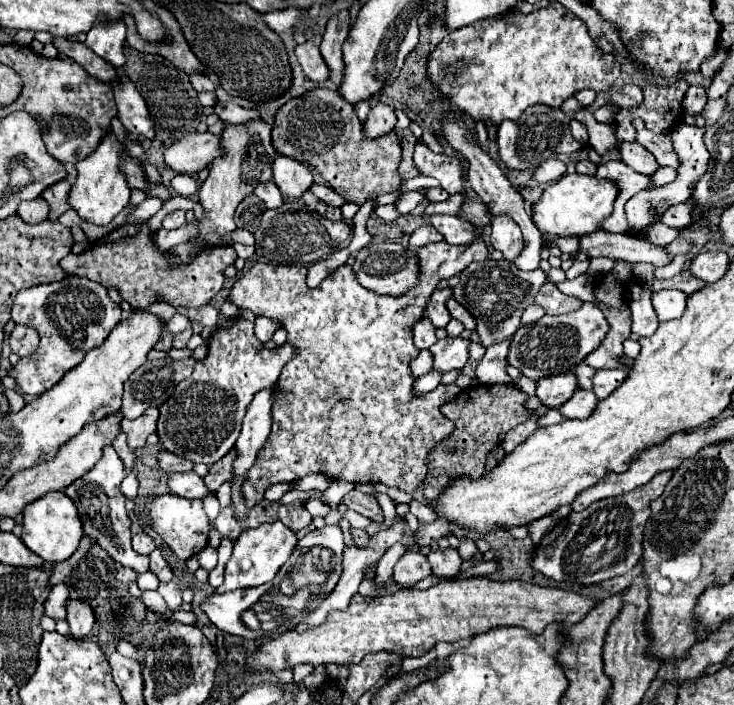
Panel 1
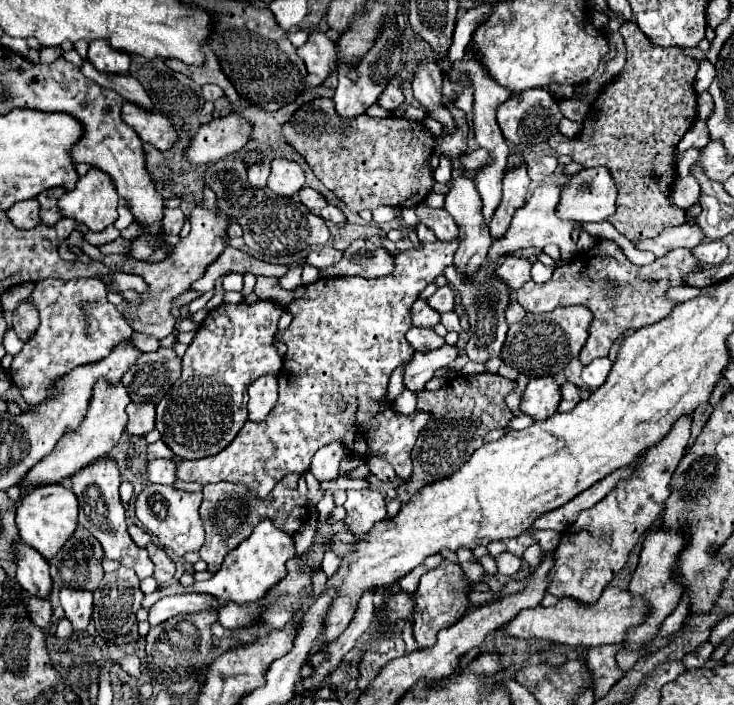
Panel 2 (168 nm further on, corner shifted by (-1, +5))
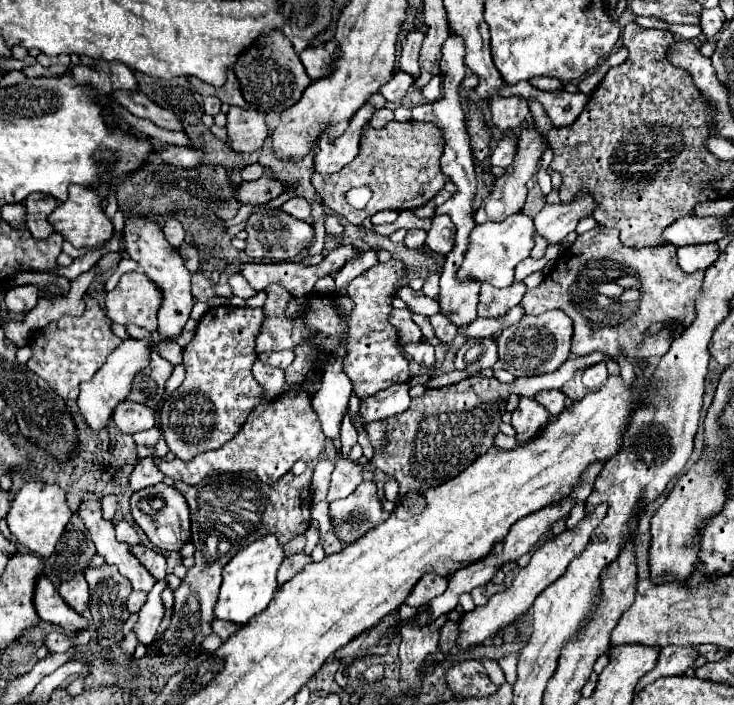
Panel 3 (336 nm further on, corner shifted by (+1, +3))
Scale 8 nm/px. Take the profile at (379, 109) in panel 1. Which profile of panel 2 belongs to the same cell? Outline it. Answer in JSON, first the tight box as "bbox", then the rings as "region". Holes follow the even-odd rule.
{"bbox":[378,82,404,110],"region":[[[390,82],[388,86],[386,86],[386,90],[382,92],[382,98],[378,100],[378,104],[382,106],[382,108],[386,108],[386,110],[394,110],[394,108],[398,108],[400,104],[404,102],[404,92],[402,92],[402,88],[396,84],[396,82]]]}

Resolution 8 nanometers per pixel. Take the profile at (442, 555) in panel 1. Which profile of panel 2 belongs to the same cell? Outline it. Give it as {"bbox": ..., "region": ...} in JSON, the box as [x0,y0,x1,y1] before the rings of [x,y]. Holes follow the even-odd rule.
{"bbox":[412,562,468,650],"region":[[[444,562],[442,566],[426,572],[420,580],[418,592],[416,592],[416,608],[412,614],[412,628],[414,628],[414,640],[418,644],[418,650],[430,648],[436,642],[436,634],[442,628],[452,626],[462,618],[462,614],[468,608],[468,582],[458,564]]]}

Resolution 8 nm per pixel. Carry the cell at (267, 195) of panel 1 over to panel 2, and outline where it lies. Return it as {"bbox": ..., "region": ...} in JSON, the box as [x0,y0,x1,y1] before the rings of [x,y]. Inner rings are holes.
{"bbox":[248,162,270,188],"region":[[[258,162],[258,164],[248,166],[248,180],[252,186],[264,188],[268,174],[270,174],[270,162]]]}

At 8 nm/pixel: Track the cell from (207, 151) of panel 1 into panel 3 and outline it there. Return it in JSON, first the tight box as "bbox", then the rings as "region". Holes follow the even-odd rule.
{"bbox":[226,106,270,154],"region":[[[232,106],[228,112],[226,132],[228,132],[230,148],[244,154],[258,152],[270,134],[262,112],[244,110],[236,106]]]}

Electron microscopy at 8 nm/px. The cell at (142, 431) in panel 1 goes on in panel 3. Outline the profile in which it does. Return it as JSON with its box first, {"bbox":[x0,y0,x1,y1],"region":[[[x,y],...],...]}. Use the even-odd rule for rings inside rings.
{"bbox":[112,400,156,434],"region":[[[124,400],[116,406],[112,420],[124,434],[136,434],[140,430],[150,430],[156,424],[156,412],[144,404]]]}

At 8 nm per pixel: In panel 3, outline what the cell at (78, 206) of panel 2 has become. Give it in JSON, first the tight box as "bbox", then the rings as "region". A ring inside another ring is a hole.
{"bbox":[48,186,114,248],"region":[[[72,186],[72,188],[68,188],[68,192],[70,192],[68,200],[54,208],[54,212],[48,216],[48,222],[74,248],[100,246],[104,240],[108,240],[114,234],[114,226],[112,226],[110,218],[104,214],[104,208],[102,208],[100,192],[96,188],[88,188],[88,186]]]}

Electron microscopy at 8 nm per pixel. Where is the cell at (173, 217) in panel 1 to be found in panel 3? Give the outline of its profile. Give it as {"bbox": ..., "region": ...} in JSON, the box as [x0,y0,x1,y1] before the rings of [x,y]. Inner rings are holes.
{"bbox":[162,218,184,248],"region":[[[168,218],[168,220],[164,222],[164,226],[162,226],[162,232],[164,232],[166,240],[168,240],[174,248],[178,248],[178,246],[182,244],[182,240],[184,240],[184,228],[182,228],[180,220],[176,220],[176,218]]]}

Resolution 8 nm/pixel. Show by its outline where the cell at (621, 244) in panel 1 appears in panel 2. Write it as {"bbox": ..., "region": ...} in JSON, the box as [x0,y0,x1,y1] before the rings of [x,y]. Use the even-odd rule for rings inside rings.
{"bbox":[636,224,704,256],"region":[[[682,224],[682,226],[664,228],[656,238],[650,238],[650,240],[636,244],[636,248],[650,250],[656,256],[662,256],[674,248],[694,248],[702,240],[704,240],[704,234],[696,224]]]}

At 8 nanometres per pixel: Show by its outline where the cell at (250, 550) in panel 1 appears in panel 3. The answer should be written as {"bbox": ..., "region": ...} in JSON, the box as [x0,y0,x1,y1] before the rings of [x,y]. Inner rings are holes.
{"bbox":[214,534,286,624],"region":[[[272,534],[252,542],[248,548],[240,550],[222,570],[220,598],[214,608],[216,618],[232,620],[236,624],[246,624],[252,616],[260,614],[270,604],[274,590],[278,588],[276,574],[278,574],[278,568],[284,558],[286,556],[282,552],[282,546],[278,544],[276,536],[272,536]]]}

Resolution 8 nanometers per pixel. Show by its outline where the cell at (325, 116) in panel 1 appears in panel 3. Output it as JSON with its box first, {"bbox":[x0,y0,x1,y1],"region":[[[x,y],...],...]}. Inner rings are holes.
{"bbox":[312,122,448,226],"region":[[[388,122],[384,128],[368,128],[360,138],[360,152],[352,160],[352,164],[344,166],[336,174],[320,174],[312,172],[312,186],[322,196],[322,202],[330,206],[334,212],[348,218],[348,222],[361,226],[369,216],[380,210],[412,210],[426,204],[434,198],[436,192],[444,188],[448,180],[440,170],[440,154],[444,148],[444,140],[440,130],[432,122]],[[368,186],[372,190],[372,198],[363,210],[354,210],[348,206],[344,194],[350,188]]]}

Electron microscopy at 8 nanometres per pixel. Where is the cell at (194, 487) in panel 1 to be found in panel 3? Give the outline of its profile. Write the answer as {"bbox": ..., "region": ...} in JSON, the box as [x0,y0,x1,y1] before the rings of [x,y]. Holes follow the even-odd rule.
{"bbox":[130,458,164,490],"region":[[[144,458],[140,460],[140,464],[136,464],[136,468],[132,470],[132,476],[130,476],[130,486],[134,490],[142,490],[146,486],[154,486],[154,484],[160,484],[164,480],[164,474],[156,468],[154,460],[152,458]]]}

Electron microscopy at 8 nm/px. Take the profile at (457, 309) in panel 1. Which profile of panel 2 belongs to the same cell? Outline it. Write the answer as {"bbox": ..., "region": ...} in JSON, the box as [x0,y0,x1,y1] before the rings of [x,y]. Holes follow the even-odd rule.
{"bbox":[426,286,454,314],"region":[[[448,286],[438,288],[426,302],[430,302],[428,306],[434,308],[436,312],[440,312],[440,314],[454,310],[454,294],[452,294],[452,290]]]}

